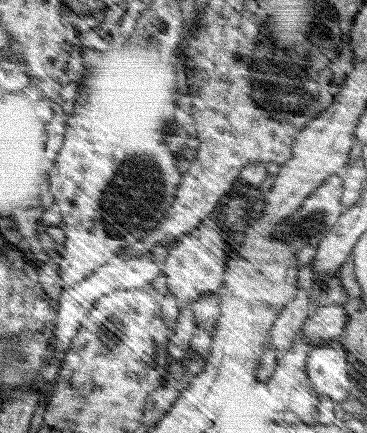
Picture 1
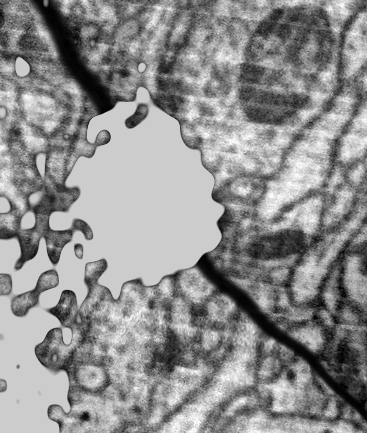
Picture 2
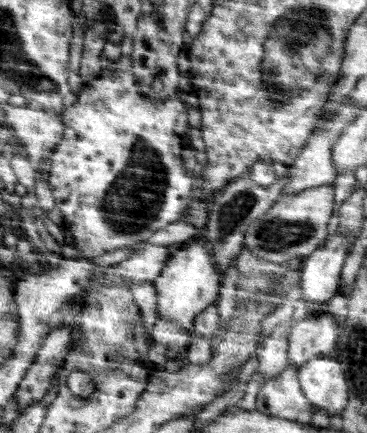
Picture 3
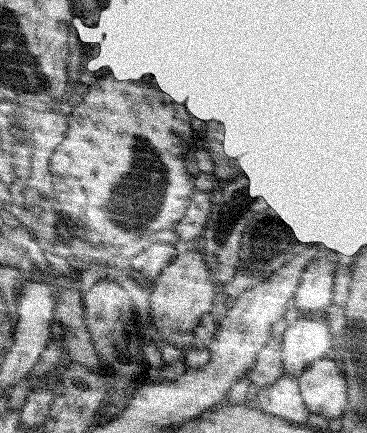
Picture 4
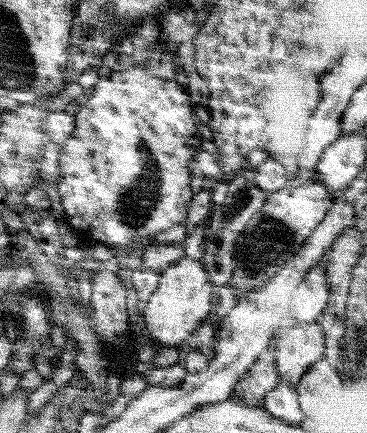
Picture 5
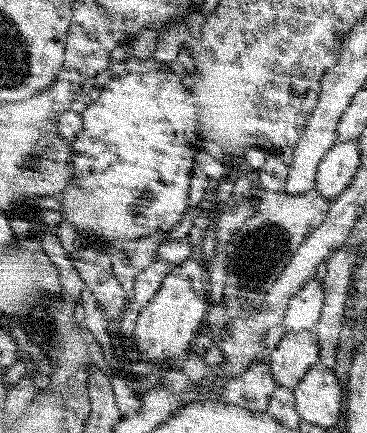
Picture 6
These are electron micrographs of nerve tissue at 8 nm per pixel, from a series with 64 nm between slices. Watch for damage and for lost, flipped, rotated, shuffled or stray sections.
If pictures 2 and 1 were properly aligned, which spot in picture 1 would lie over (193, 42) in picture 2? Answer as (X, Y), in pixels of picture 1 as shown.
(208, 30)

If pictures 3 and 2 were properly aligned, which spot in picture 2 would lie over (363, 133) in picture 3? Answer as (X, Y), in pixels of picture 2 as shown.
(354, 140)

